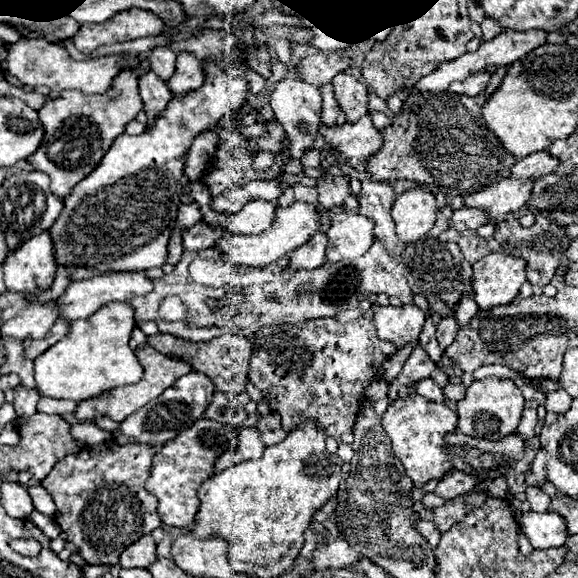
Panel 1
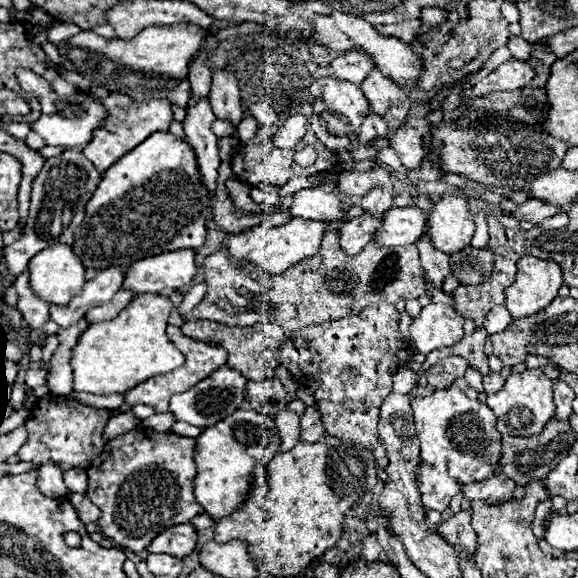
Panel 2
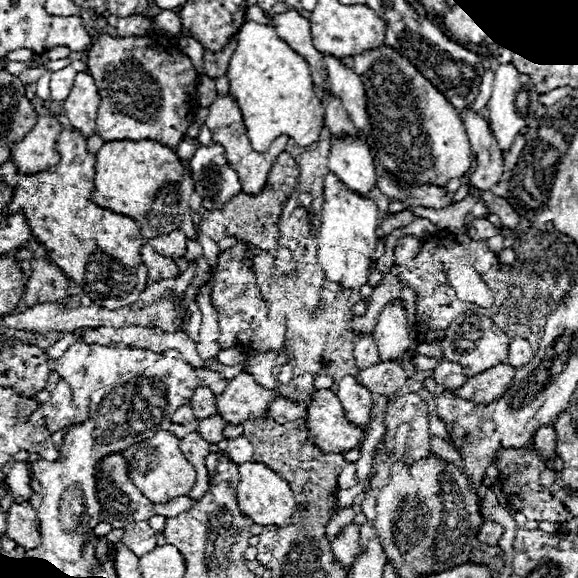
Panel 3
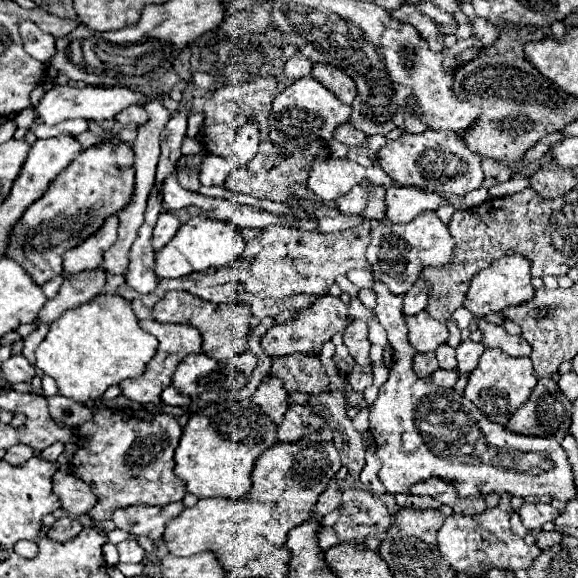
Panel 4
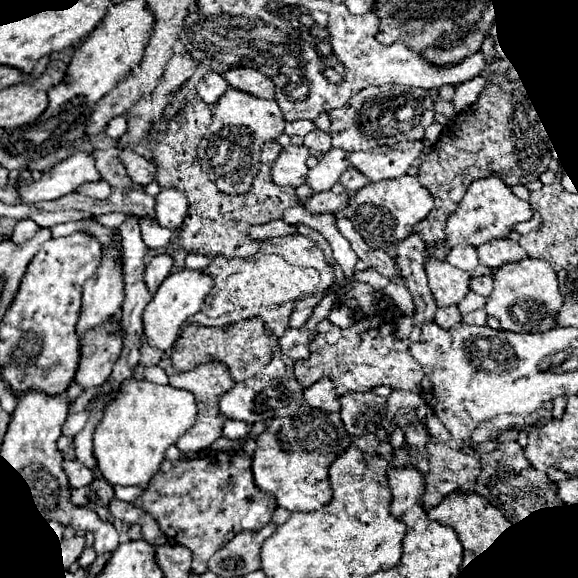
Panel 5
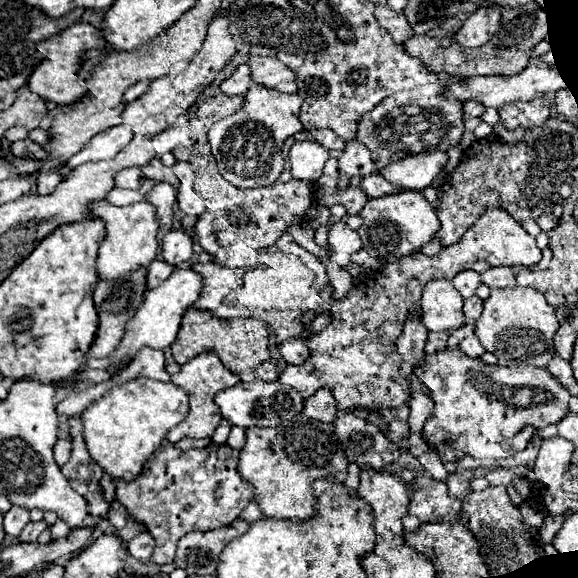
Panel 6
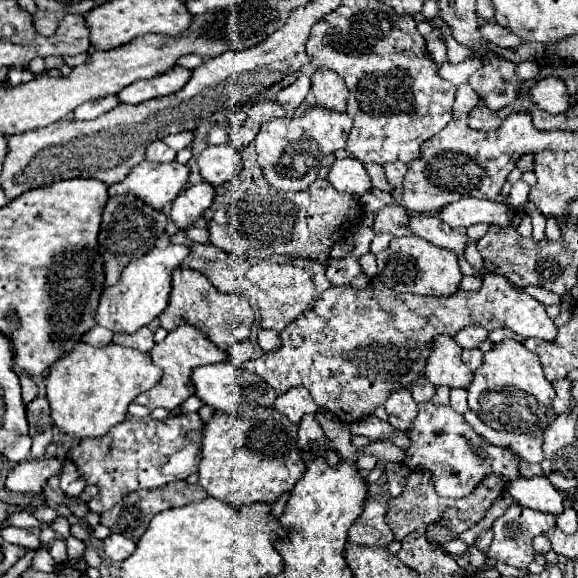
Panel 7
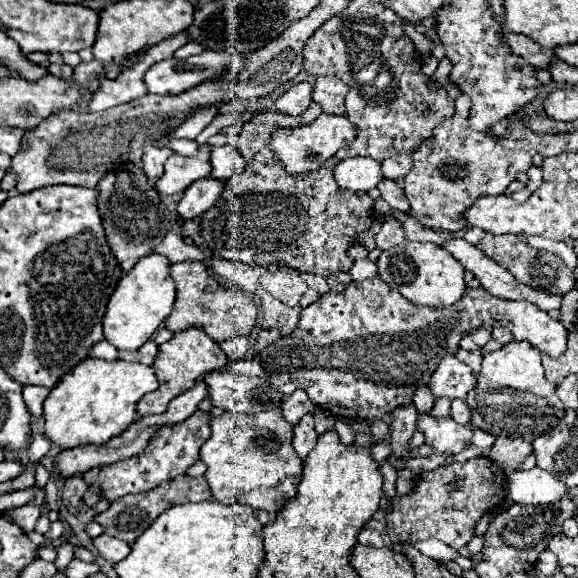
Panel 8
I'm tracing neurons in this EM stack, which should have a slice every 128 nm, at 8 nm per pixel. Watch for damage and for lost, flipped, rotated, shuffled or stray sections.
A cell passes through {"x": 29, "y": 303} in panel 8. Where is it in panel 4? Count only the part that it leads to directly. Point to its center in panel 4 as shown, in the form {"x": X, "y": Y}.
{"x": 99, "y": 185}

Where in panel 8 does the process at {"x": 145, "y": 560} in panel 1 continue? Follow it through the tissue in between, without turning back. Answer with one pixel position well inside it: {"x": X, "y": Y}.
{"x": 126, "y": 520}

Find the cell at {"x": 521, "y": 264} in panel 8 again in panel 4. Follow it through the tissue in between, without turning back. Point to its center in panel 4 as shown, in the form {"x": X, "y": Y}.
{"x": 557, "y": 234}

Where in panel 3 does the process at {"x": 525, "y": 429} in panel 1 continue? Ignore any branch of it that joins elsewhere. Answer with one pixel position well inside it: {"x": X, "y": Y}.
{"x": 179, "y": 504}

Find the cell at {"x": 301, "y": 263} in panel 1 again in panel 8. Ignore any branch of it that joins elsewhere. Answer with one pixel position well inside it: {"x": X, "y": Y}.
{"x": 396, "y": 168}

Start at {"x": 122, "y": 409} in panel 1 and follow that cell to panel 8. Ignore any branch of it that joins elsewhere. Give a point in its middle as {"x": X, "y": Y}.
{"x": 190, "y": 354}

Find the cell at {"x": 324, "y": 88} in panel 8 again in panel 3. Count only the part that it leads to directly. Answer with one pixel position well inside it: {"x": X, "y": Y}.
{"x": 481, "y": 389}

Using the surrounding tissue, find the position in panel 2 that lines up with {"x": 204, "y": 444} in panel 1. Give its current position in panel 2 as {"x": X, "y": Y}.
{"x": 236, "y": 434}

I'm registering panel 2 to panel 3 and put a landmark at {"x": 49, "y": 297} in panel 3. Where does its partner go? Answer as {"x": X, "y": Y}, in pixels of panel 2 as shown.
{"x": 373, "y": 531}

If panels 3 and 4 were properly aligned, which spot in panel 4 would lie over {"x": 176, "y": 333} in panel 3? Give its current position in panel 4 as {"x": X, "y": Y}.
{"x": 352, "y": 382}

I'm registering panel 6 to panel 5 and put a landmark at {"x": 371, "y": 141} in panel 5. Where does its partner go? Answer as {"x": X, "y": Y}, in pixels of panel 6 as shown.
{"x": 385, "y": 148}

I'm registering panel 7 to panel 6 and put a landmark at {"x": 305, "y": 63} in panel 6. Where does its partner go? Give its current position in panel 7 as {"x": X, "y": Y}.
{"x": 364, "y": 82}

